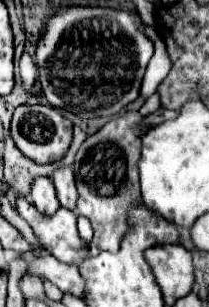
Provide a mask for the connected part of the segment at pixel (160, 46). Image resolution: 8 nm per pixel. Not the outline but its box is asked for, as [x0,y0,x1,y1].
[138,17,172,99]

